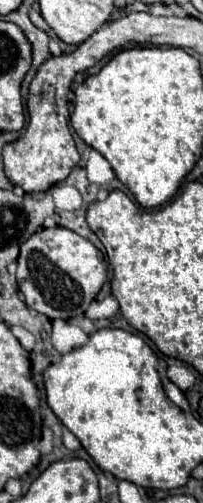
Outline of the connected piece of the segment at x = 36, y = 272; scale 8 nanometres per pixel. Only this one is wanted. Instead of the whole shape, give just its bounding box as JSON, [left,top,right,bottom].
[16,228,108,320]

